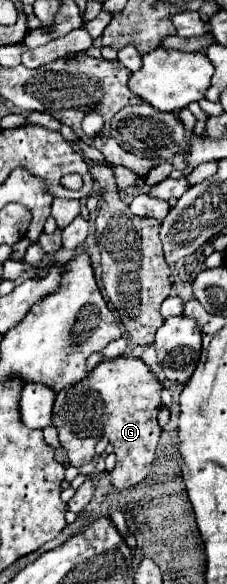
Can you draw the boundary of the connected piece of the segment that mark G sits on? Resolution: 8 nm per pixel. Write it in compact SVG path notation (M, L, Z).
M119 356L119 358L97 364L93 368L91 376L87 376L87 380L59 392L55 398L55 404L53 404L51 420L59 432L61 446L69 454L69 464L75 468L81 468L83 464L91 462L93 454L95 454L95 444L101 438L109 438L109 444L113 446L113 452L117 456L115 470L119 470L119 468L123 470L123 482L115 482L115 488L123 490L123 488L139 484L149 474L149 466L151 466L151 460L153 460L153 454L157 448L157 440L161 434L161 428L157 424L157 414L161 408L161 388L163 386L159 382L159 378L149 372L149 368L145 366L143 360Z

